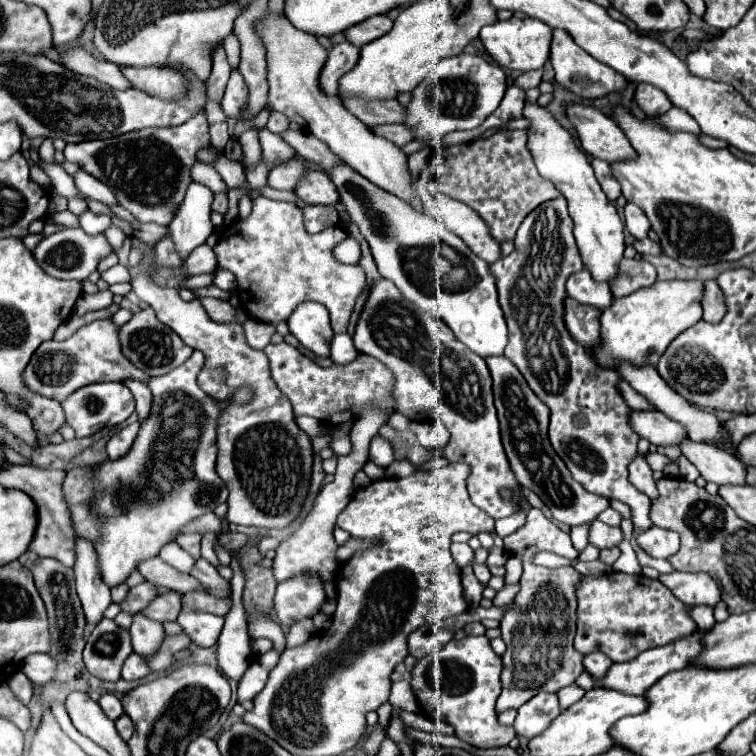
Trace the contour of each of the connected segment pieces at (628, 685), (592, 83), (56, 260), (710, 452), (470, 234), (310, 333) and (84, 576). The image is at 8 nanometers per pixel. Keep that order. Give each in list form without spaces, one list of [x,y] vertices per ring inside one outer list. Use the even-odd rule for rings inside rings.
[[[695,632],[693,636],[689,638],[683,638],[683,640],[677,640],[677,642],[671,642],[663,648],[655,648],[655,650],[647,650],[643,652],[641,656],[637,656],[635,660],[631,662],[621,662],[621,664],[613,664],[607,674],[595,682],[595,686],[601,686],[601,688],[611,688],[611,690],[617,690],[617,692],[627,692],[627,694],[635,694],[635,696],[641,696],[649,686],[653,686],[659,678],[663,678],[665,674],[673,672],[673,670],[681,670],[685,668],[685,664],[689,664],[699,652],[701,652],[701,644],[699,644],[699,638],[701,638],[703,632]]]
[[[553,30],[551,64],[555,68],[555,80],[563,88],[567,88],[569,92],[573,92],[573,94],[577,94],[581,98],[603,98],[603,96],[609,96],[613,92],[621,92],[621,90],[627,88],[627,78],[625,76],[621,76],[613,68],[597,62],[587,52],[583,52],[583,48],[579,48],[573,42],[573,38],[569,36],[569,32],[563,32],[563,30]],[[581,80],[583,80],[583,88],[581,88]]]
[[[65,228],[61,232],[55,232],[47,238],[43,238],[35,250],[35,262],[53,278],[59,280],[87,280],[87,276],[97,268],[97,262],[103,260],[111,252],[111,246],[103,234],[89,236],[81,228]]]
[[[685,440],[679,448],[683,456],[697,466],[697,470],[707,482],[715,482],[717,486],[723,486],[723,484],[747,486],[747,480],[743,480],[747,472],[743,472],[743,462],[739,462],[735,456],[691,440]]]
[[[443,194],[421,196],[421,204],[427,214],[435,216],[447,226],[447,230],[463,238],[465,244],[479,258],[487,260],[489,264],[501,258],[501,244],[497,240],[491,240],[491,232],[487,232],[487,224],[479,220],[473,208],[467,208],[467,204],[459,204],[459,200],[451,200]]]
[[[315,302],[299,304],[299,308],[295,308],[287,324],[293,336],[315,356],[321,358],[331,356],[329,344],[333,338],[333,330],[329,324],[329,312],[327,308],[323,308],[323,304]]]
[[[87,538],[75,540],[75,578],[77,578],[77,595],[83,606],[87,622],[97,624],[103,618],[105,608],[111,604],[109,586],[103,584],[95,542]]]

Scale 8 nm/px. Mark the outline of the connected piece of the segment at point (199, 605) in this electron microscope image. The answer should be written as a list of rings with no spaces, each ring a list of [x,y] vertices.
[[[189,592],[183,596],[183,608],[185,610],[199,610],[199,612],[213,612],[219,616],[225,616],[231,608],[231,600],[219,600],[209,596],[207,592]]]

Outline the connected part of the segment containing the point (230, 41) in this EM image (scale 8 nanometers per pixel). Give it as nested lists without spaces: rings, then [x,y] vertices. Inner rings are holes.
[[[231,32],[231,36],[225,38],[225,52],[227,52],[227,60],[231,64],[231,68],[235,68],[239,64],[239,38]]]

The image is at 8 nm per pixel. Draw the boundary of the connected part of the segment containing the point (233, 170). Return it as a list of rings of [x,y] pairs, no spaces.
[[[221,154],[217,158],[214,168],[221,174],[221,178],[225,180],[225,184],[229,188],[245,188],[247,192],[251,192],[251,186],[247,184],[245,169],[241,163],[230,161],[224,154]]]

